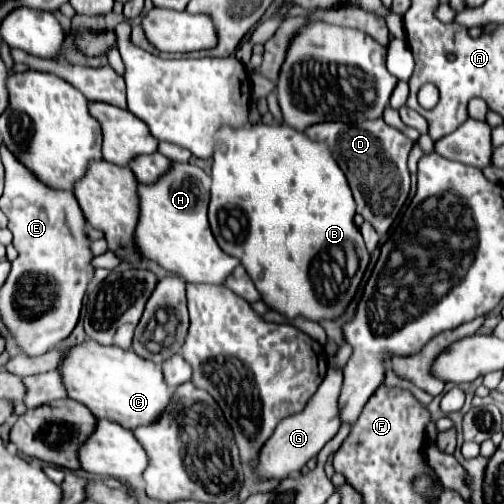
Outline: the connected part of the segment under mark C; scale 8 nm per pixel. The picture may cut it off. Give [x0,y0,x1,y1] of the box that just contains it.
[60,340,174,430]

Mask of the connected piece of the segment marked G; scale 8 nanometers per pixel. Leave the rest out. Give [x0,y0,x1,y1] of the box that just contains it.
[256,368,343,478]

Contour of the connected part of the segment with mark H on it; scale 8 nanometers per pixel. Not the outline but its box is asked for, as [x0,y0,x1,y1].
[138,164,240,286]

